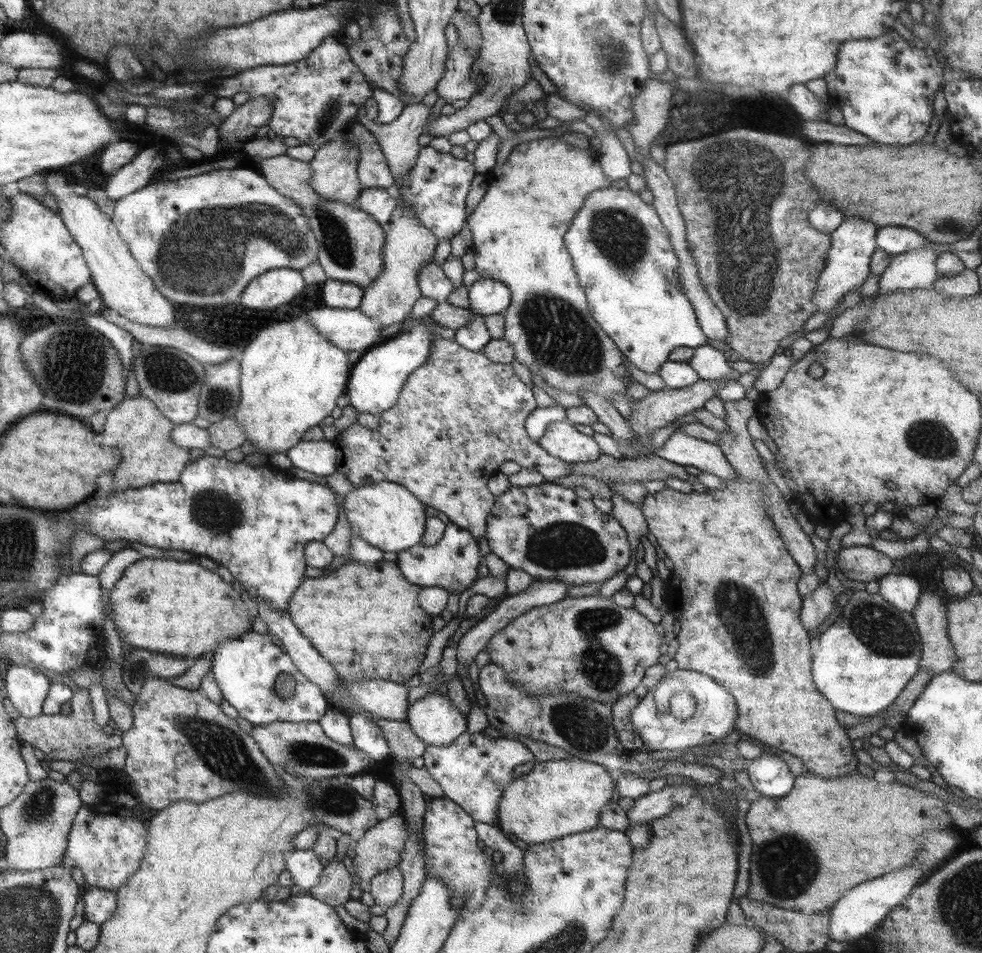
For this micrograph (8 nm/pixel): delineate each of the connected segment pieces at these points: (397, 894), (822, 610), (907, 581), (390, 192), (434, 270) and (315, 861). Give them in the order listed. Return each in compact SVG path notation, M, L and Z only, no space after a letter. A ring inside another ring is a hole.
M399 868L377 874L370 881L369 893L373 896L375 904L392 906L396 904L403 893L403 874Z
M821 583L816 590L802 601L800 618L808 631L820 626L834 610L834 592L827 583Z
M890 573L880 578L878 584L878 593L882 598L904 612L915 609L924 588L922 582L912 574Z
M366 187L361 190L356 206L370 213L383 228L391 221L398 197L392 188Z
M434 262L422 267L418 273L418 284L421 296L432 298L438 303L447 302L447 298L455 289L452 281L444 274L443 268Z
M293 850L287 855L287 859L286 870L292 875L294 884L300 886L302 893L308 893L321 880L325 869L322 859L314 850Z

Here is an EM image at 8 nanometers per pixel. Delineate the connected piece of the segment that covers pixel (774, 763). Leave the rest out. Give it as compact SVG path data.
M763 752L761 756L747 759L743 769L749 774L753 788L768 798L782 798L794 789L794 774L790 771L788 764L773 753Z

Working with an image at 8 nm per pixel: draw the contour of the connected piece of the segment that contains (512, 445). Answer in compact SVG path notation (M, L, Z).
M434 338L432 348L430 348L430 356L419 366L412 375L406 380L404 387L401 389L397 403L390 410L385 410L384 413L379 413L380 424L379 427L372 431L365 426L355 422L350 427L347 427L339 434L339 437L334 440L336 449L338 449L337 456L337 470L342 471L345 477L355 486L366 486L367 484L374 484L375 482L395 482L404 488L407 488L420 502L425 506L432 506L440 512L444 512L452 523L458 525L460 528L466 529L473 536L474 540L482 540L486 534L487 518L492 510L494 501L497 496L490 494L490 489L487 487L488 479L491 476L499 473L499 466L502 462L517 462L521 467L532 469L544 476L548 482L555 482L560 476L566 476L571 473L569 463L559 458L552 457L546 453L536 441L529 438L525 427L525 420L527 416L537 407L536 399L530 386L526 386L518 376L514 373L512 363L502 364L499 362L492 362L486 357L483 352L472 352L462 348L453 340L446 340L446 338Z

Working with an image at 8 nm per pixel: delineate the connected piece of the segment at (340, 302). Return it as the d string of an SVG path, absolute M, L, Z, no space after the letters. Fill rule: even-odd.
M326 279L322 288L325 306L340 310L358 310L364 300L365 290L353 282Z

